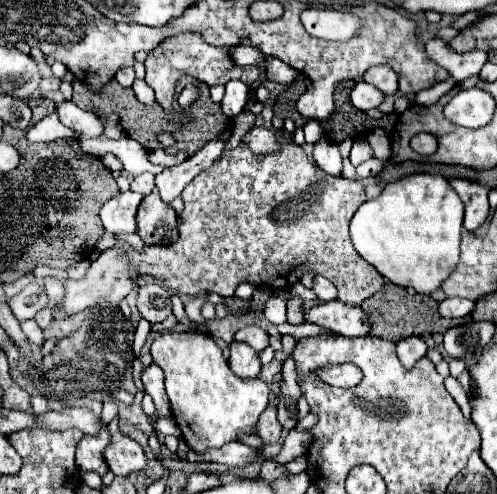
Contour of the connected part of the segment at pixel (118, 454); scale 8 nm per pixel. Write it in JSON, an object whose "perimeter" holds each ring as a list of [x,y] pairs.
{"perimeter":[[[115,417],[108,428],[113,432],[113,442],[105,450],[105,458],[109,464],[109,470],[117,476],[127,476],[131,472],[143,472],[147,468],[147,456],[135,440],[121,434],[117,428],[118,417]]]}

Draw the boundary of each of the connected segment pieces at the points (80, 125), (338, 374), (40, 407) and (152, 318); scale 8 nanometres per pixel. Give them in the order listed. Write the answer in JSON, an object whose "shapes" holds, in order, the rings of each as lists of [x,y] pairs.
{"shapes":[[[[63,102],[61,106],[57,106],[57,114],[59,114],[59,120],[67,128],[75,130],[77,134],[83,134],[83,136],[99,136],[103,132],[101,120],[93,112],[81,110],[73,102]]],[[[341,364],[319,370],[319,378],[332,386],[348,388],[357,385],[362,380],[363,373],[353,364]]],[[[33,396],[31,398],[31,405],[34,412],[37,414],[43,414],[49,410],[63,410],[63,408],[65,408],[65,404],[41,396]]],[[[143,284],[139,288],[137,296],[137,308],[143,318],[147,318],[151,324],[163,322],[171,316],[171,298],[169,294],[153,284]]]]}

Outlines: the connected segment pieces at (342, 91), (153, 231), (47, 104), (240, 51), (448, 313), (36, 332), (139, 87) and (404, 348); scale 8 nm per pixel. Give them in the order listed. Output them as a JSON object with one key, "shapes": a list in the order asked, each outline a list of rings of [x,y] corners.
{"shapes":[[[[341,82],[335,90],[335,112],[333,118],[323,122],[325,138],[331,142],[343,142],[345,138],[359,140],[365,138],[371,130],[377,128],[377,122],[369,118],[365,112],[359,112],[349,102],[349,90],[355,86],[355,82]]],[[[153,190],[143,198],[137,212],[137,234],[145,244],[173,244],[179,238],[177,214]]],[[[31,98],[27,104],[29,104],[29,106],[31,106],[31,110],[33,110],[33,122],[35,122],[35,120],[39,120],[39,118],[43,118],[43,116],[47,116],[49,112],[53,112],[53,110],[55,110],[53,100]]],[[[245,44],[231,48],[231,58],[239,66],[265,66],[267,64],[267,56],[263,56],[263,52]]],[[[445,298],[439,304],[439,314],[445,318],[463,318],[467,314],[471,314],[475,308],[473,300],[467,298]]],[[[34,319],[19,322],[19,324],[29,341],[37,345],[42,345],[44,343],[44,332]]],[[[135,80],[133,84],[133,90],[135,90],[135,96],[143,102],[143,104],[153,104],[155,102],[155,96],[153,96],[153,90],[145,84],[145,80]]],[[[417,336],[397,342],[397,356],[405,368],[413,368],[425,356],[425,352],[427,352],[427,344]]]]}

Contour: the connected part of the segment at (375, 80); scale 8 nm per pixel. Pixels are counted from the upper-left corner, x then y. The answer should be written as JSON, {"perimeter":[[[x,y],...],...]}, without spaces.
{"perimeter":[[[373,66],[363,74],[363,80],[377,86],[383,94],[395,94],[397,92],[397,74],[395,70],[387,66]]]}

